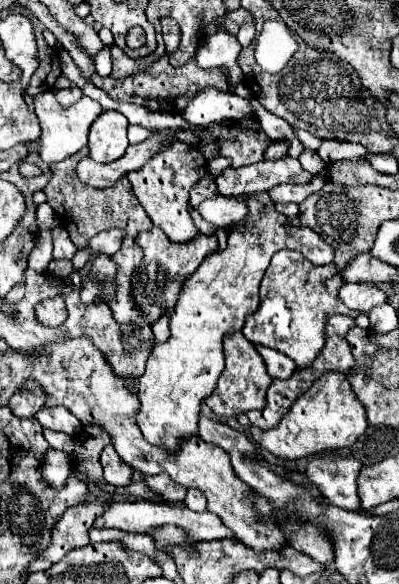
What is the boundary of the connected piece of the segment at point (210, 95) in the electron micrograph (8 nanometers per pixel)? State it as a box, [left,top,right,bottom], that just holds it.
[180,87,252,125]

